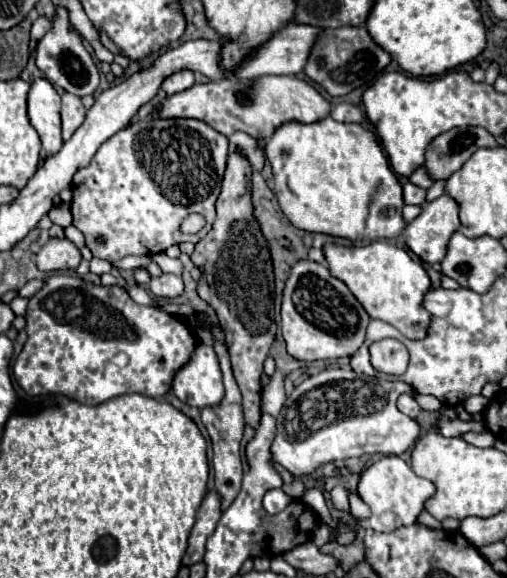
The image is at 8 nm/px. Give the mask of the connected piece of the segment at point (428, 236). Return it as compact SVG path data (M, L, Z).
M441 195L423 205L421 215L405 225L403 239L421 261L433 265L443 261L447 243L459 225L459 205L449 195Z

